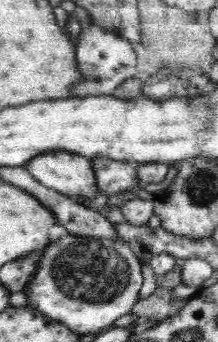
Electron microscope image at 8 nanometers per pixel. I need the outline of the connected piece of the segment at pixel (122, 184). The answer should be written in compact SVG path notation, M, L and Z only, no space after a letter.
M100 157L91 160L95 171L95 181L100 192L109 196L116 193L136 189L139 184L137 168L122 161L114 161L109 157Z

